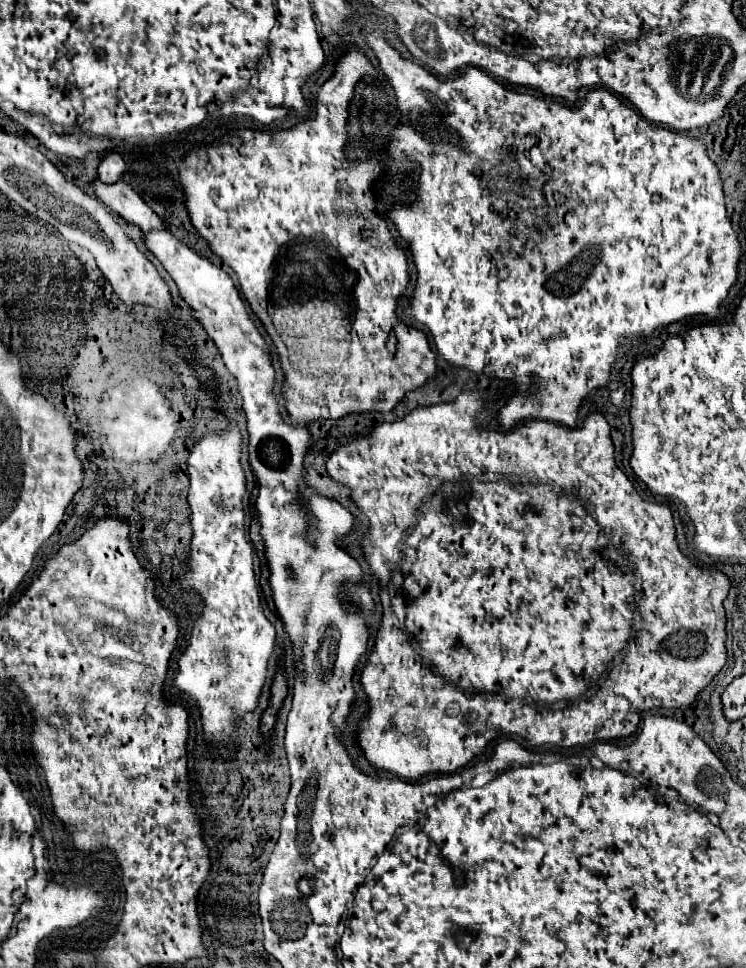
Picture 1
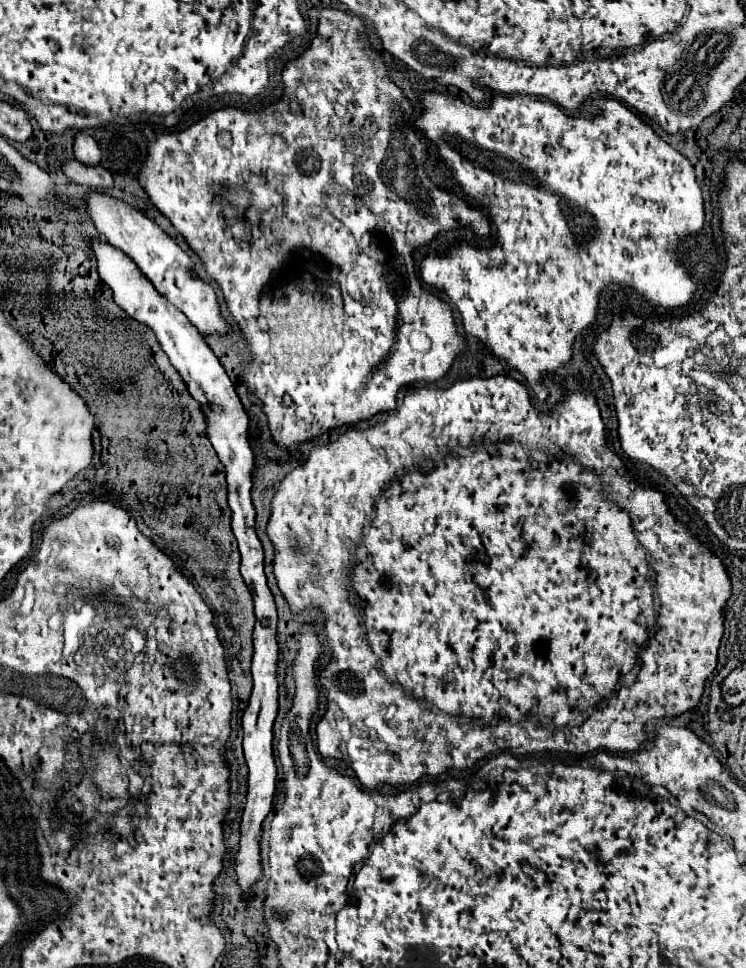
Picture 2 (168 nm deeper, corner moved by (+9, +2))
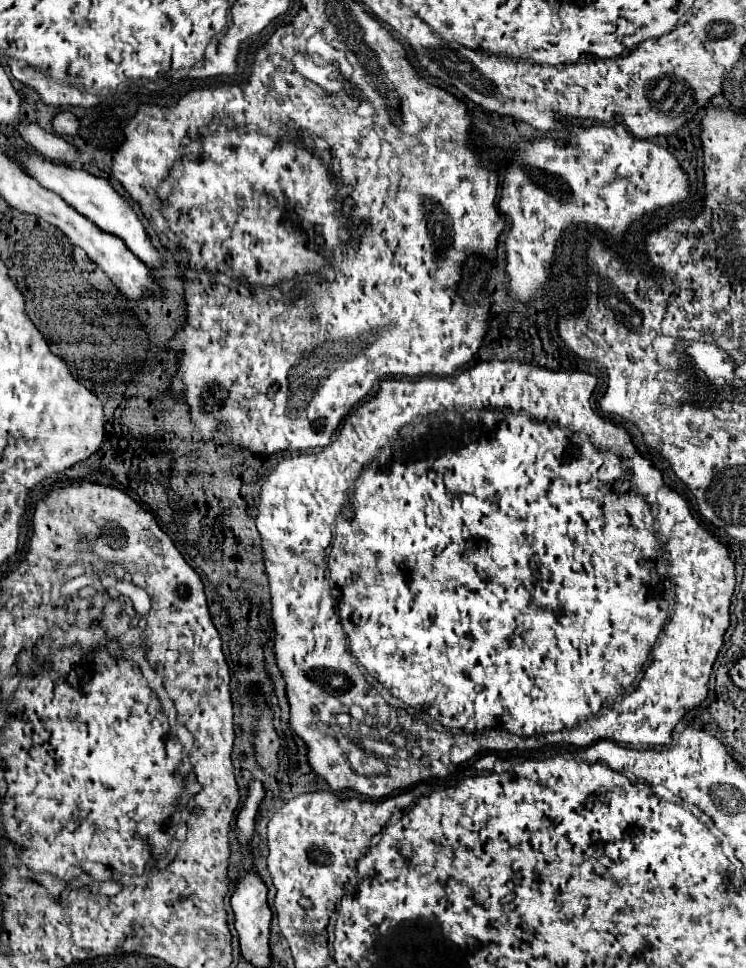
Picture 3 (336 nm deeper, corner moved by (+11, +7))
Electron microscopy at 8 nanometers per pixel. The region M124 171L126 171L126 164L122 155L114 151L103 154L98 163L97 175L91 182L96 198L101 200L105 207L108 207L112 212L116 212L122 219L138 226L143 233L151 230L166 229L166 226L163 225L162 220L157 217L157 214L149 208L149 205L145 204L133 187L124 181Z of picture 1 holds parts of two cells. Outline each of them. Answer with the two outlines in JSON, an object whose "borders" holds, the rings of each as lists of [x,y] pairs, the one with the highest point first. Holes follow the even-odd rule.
{"borders":[[[[109,151],[100,157],[96,177],[105,184],[113,184],[123,178],[124,171],[126,171],[126,164],[122,155]]],[[[95,177],[92,179],[91,186],[96,198],[101,200],[105,207],[116,212],[125,221],[138,226],[143,233],[166,229],[157,214],[123,178],[113,184],[105,184]]]]}

